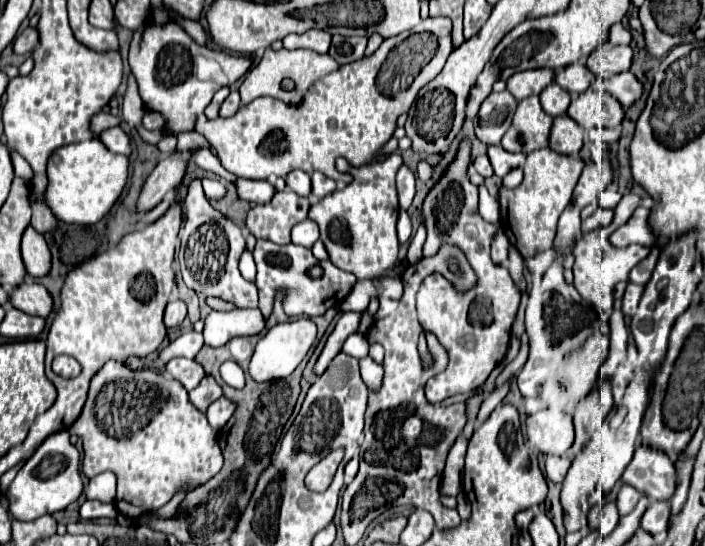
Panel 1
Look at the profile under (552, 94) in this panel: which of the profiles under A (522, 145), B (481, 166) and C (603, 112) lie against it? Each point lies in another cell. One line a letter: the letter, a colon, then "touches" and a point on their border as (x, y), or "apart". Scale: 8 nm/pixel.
A: touches (543, 108)
B: apart
C: touches (569, 104)

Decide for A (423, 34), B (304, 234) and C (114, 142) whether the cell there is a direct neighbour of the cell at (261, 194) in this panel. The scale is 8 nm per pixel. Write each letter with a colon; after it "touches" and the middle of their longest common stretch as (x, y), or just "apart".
A: touches (254, 179)
B: apart
C: apart

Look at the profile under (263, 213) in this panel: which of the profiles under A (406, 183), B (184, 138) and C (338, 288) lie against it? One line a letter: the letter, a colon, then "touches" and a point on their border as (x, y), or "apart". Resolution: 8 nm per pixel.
A: apart
B: apart
C: touches (273, 241)

